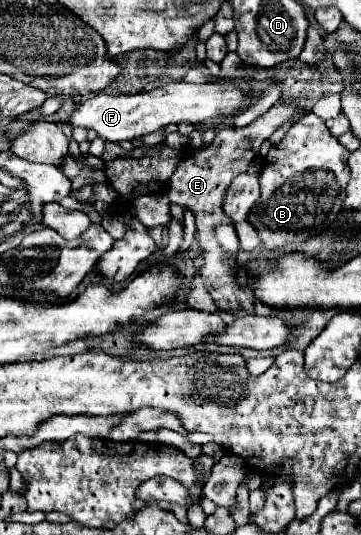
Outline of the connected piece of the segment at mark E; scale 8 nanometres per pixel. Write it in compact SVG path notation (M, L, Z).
M277 103L267 113L257 117L253 123L241 129L221 129L215 137L215 141L207 147L201 147L199 153L193 153L187 157L179 169L173 173L167 195L169 201L175 205L181 205L183 209L193 211L195 225L197 225L197 239L199 239L199 253L203 257L203 265L199 269L199 275L203 277L207 289L213 295L213 301L217 305L229 305L229 307L243 307L247 309L253 305L253 297L247 295L239 285L239 275L243 273L243 267L237 263L237 251L241 249L235 225L233 221L223 213L221 201L223 193L227 191L229 183L247 171L249 163L259 155L259 145L271 137L273 131L277 131L281 125L289 123L293 115L297 113L295 103Z

